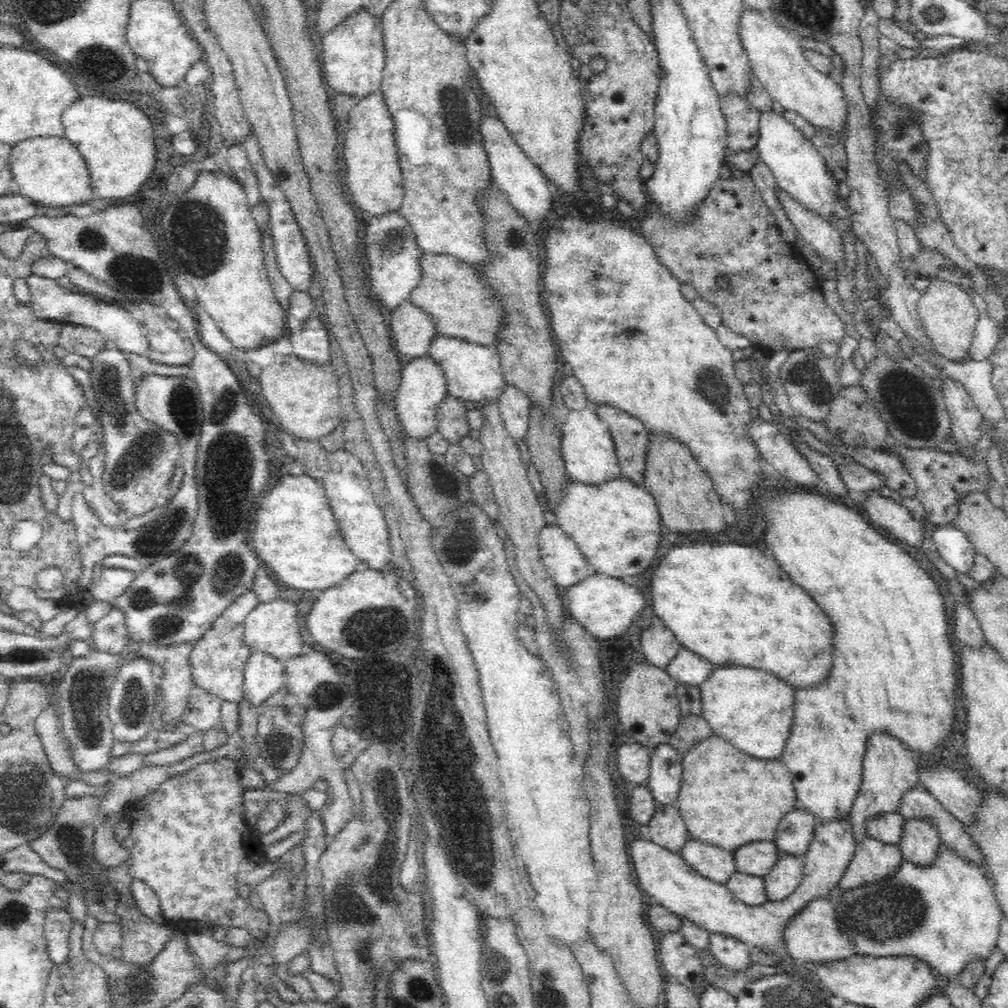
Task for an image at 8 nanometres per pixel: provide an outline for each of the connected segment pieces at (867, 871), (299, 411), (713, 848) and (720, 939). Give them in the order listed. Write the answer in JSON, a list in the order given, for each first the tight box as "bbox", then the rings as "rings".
[{"bbox":[836,836,904,888],"rings":[[[864,836],[862,840],[858,840],[854,854],[846,864],[846,870],[836,882],[836,888],[850,888],[866,880],[880,880],[898,866],[902,856],[904,854],[898,844],[874,836]]]},{"bbox":[258,354,340,440],"rings":[[[276,354],[274,360],[258,374],[258,392],[266,398],[282,428],[298,440],[324,440],[340,426],[340,398],[332,366],[314,366],[298,360],[294,354]]]},{"bbox":[678,838,736,884],"rings":[[[688,838],[678,852],[698,874],[724,884],[732,872],[736,872],[736,864],[732,852],[726,848],[718,848],[716,844],[708,844],[704,840]]]},{"bbox":[708,932,752,970],"rings":[[[710,932],[708,934],[710,946],[708,952],[714,954],[714,958],[718,962],[722,962],[726,968],[730,970],[744,970],[752,958],[750,958],[750,944],[736,940],[728,934],[720,934],[720,932]]]}]

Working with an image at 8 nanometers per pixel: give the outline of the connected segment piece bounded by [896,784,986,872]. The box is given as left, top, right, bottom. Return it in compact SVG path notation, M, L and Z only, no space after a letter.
M918 784L908 786L902 790L900 794L900 804L898 804L898 814L902 814L904 818L910 816L934 816L934 820L938 820L938 828L940 828L940 838L946 844L954 844L954 848L958 848L966 858L978 862L978 866L986 872L986 868L982 866L982 856L978 854L978 848L974 848L974 844L970 844L966 832L962 832L960 820L944 810L938 800L924 788L920 788Z

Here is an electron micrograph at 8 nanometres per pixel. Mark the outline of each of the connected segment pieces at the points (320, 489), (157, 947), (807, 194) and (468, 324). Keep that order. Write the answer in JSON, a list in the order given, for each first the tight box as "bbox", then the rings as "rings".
[{"bbox":[246,474,364,590],"rings":[[[286,474],[272,484],[272,488],[266,488],[252,514],[246,546],[276,576],[276,580],[302,590],[334,586],[344,576],[350,576],[350,572],[360,572],[364,568],[342,542],[322,482],[316,482],[306,474]]]},{"bbox":[30,798,170,964],"rings":[[[66,798],[62,804],[62,810],[58,812],[54,824],[30,844],[34,852],[46,860],[48,866],[62,870],[66,876],[70,876],[70,882],[76,884],[76,888],[82,890],[82,902],[88,910],[88,916],[96,918],[100,924],[116,924],[122,932],[122,954],[126,962],[134,964],[146,964],[158,954],[166,942],[170,940],[168,924],[158,924],[156,920],[150,920],[142,914],[138,908],[138,902],[134,900],[134,876],[128,870],[128,864],[114,866],[108,870],[106,866],[100,866],[98,860],[94,864],[92,846],[94,846],[94,834],[102,820],[102,800],[100,798]]]},{"bbox":[754,108,850,224],"rings":[[[772,108],[760,110],[758,114],[758,140],[754,144],[758,158],[770,168],[770,174],[776,178],[778,186],[782,186],[790,196],[808,208],[822,214],[830,224],[850,218],[846,204],[840,204],[840,188],[832,182],[830,172],[824,164],[824,158],[816,150],[814,142],[806,138],[786,116],[774,112]]]},{"bbox":[408,256,498,346],"rings":[[[418,256],[418,286],[408,292],[408,302],[428,316],[428,322],[438,334],[462,338],[474,344],[494,346],[494,332],[498,328],[498,310],[488,298],[488,292],[482,288],[478,274],[470,262],[460,260],[458,256]]]}]

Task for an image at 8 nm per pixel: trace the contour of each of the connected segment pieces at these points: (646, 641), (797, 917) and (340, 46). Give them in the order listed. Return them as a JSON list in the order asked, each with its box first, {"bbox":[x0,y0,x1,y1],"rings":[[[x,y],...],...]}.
[{"bbox":[640,626,684,668],"rings":[[[648,626],[640,634],[640,646],[642,646],[642,658],[648,660],[650,664],[656,664],[660,668],[666,666],[666,662],[680,650],[684,648],[678,640],[676,634],[668,626]]]},{"bbox":[780,892,854,962],"rings":[[[826,892],[822,898],[814,898],[806,902],[806,906],[790,916],[790,920],[782,926],[780,932],[780,948],[784,948],[792,958],[802,962],[832,962],[832,960],[846,960],[854,956],[854,950],[850,950],[850,942],[846,936],[840,936],[836,932],[836,912],[834,912],[834,898]]]},{"bbox":[320,12,384,102],"rings":[[[358,12],[356,18],[346,20],[346,24],[332,30],[320,42],[322,42],[320,70],[328,94],[332,92],[336,96],[350,96],[356,98],[356,102],[360,102],[380,90],[384,76],[382,22],[376,24],[376,20],[372,20],[366,12]]]}]

